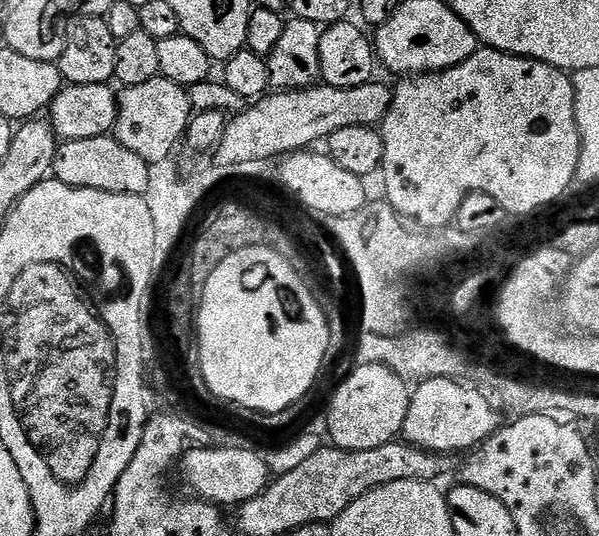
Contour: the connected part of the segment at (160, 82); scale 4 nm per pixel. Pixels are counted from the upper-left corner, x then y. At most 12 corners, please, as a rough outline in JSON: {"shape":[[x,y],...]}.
{"shape":[[158,75],[120,90],[112,136],[149,166],[174,156],[188,88]]}

